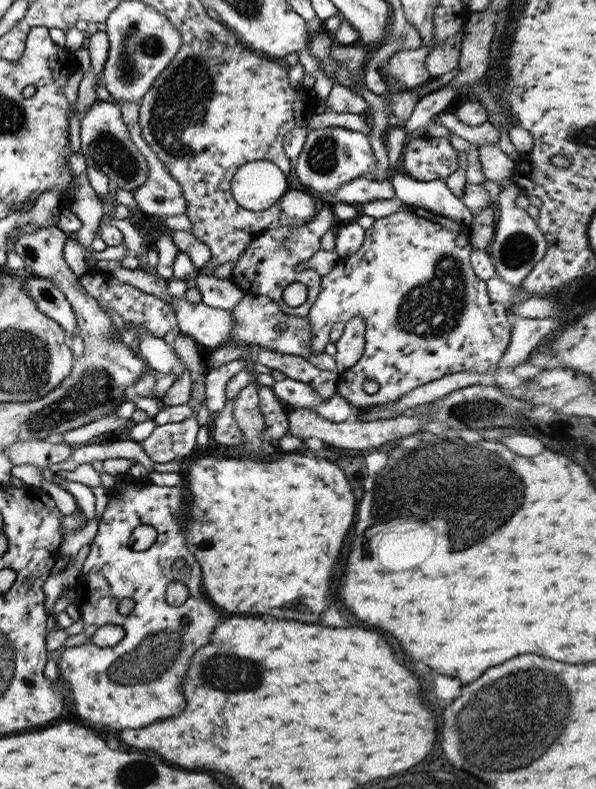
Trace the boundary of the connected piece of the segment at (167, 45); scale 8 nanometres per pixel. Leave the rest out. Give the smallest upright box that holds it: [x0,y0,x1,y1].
[101,1,182,105]

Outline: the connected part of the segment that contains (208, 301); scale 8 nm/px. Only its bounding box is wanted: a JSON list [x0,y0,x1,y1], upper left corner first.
[194,275,244,311]

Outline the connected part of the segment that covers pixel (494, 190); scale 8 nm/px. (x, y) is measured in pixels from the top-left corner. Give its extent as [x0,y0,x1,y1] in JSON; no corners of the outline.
[478,141,515,209]

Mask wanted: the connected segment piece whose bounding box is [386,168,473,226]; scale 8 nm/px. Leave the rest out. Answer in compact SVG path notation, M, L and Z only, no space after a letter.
M387 169L386 178L395 189L394 198L406 206L433 211L438 215L461 222L467 226L473 214L464 208L461 200L453 196L445 185L445 179L421 182L397 169Z

